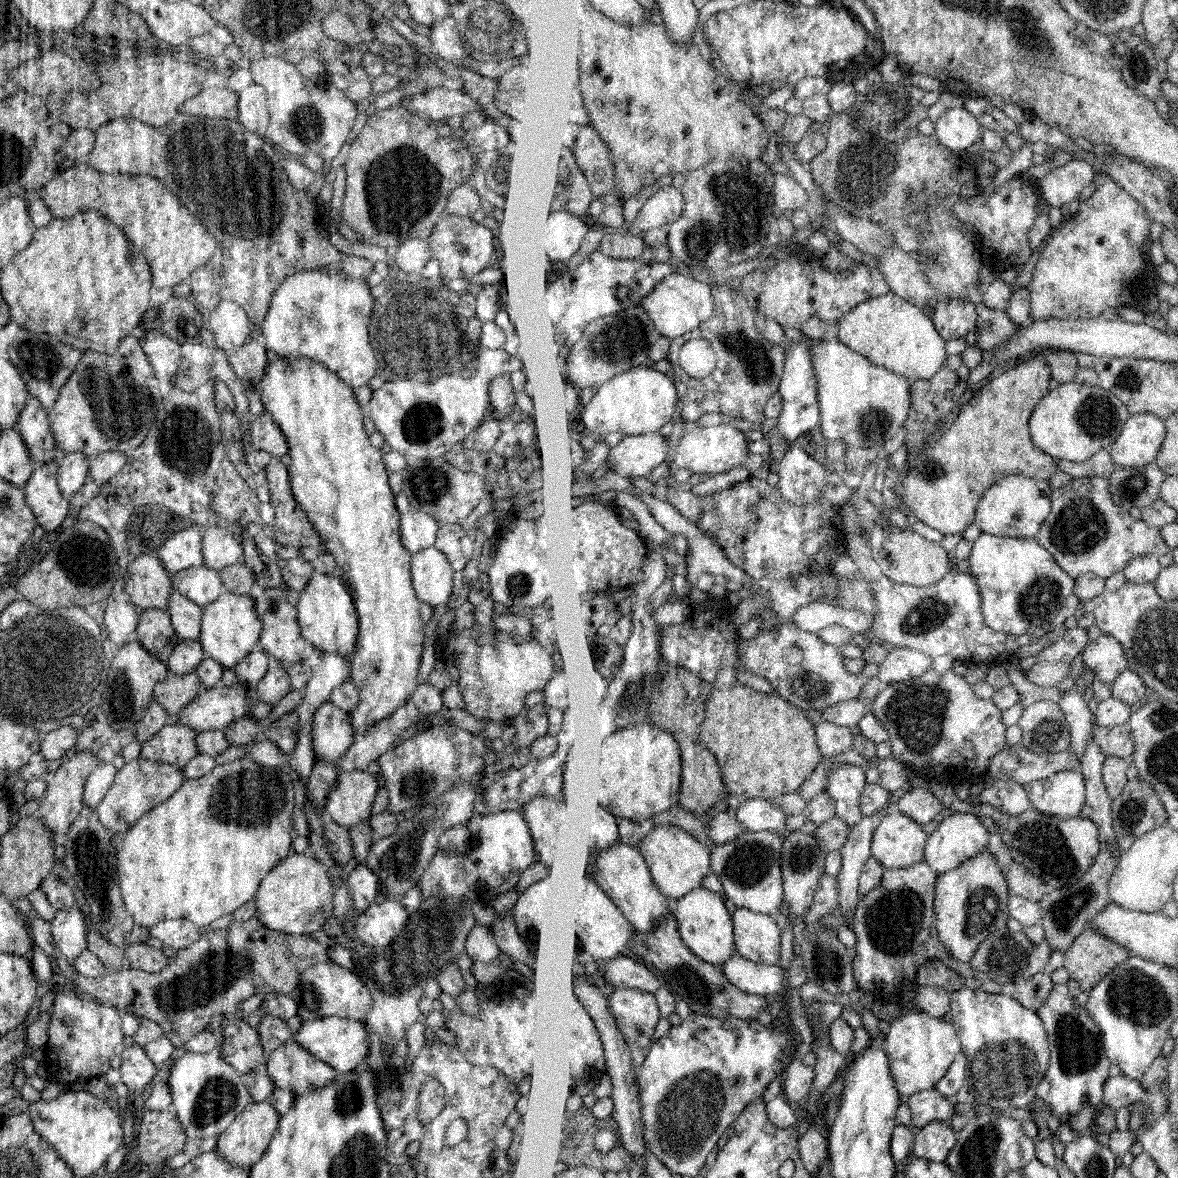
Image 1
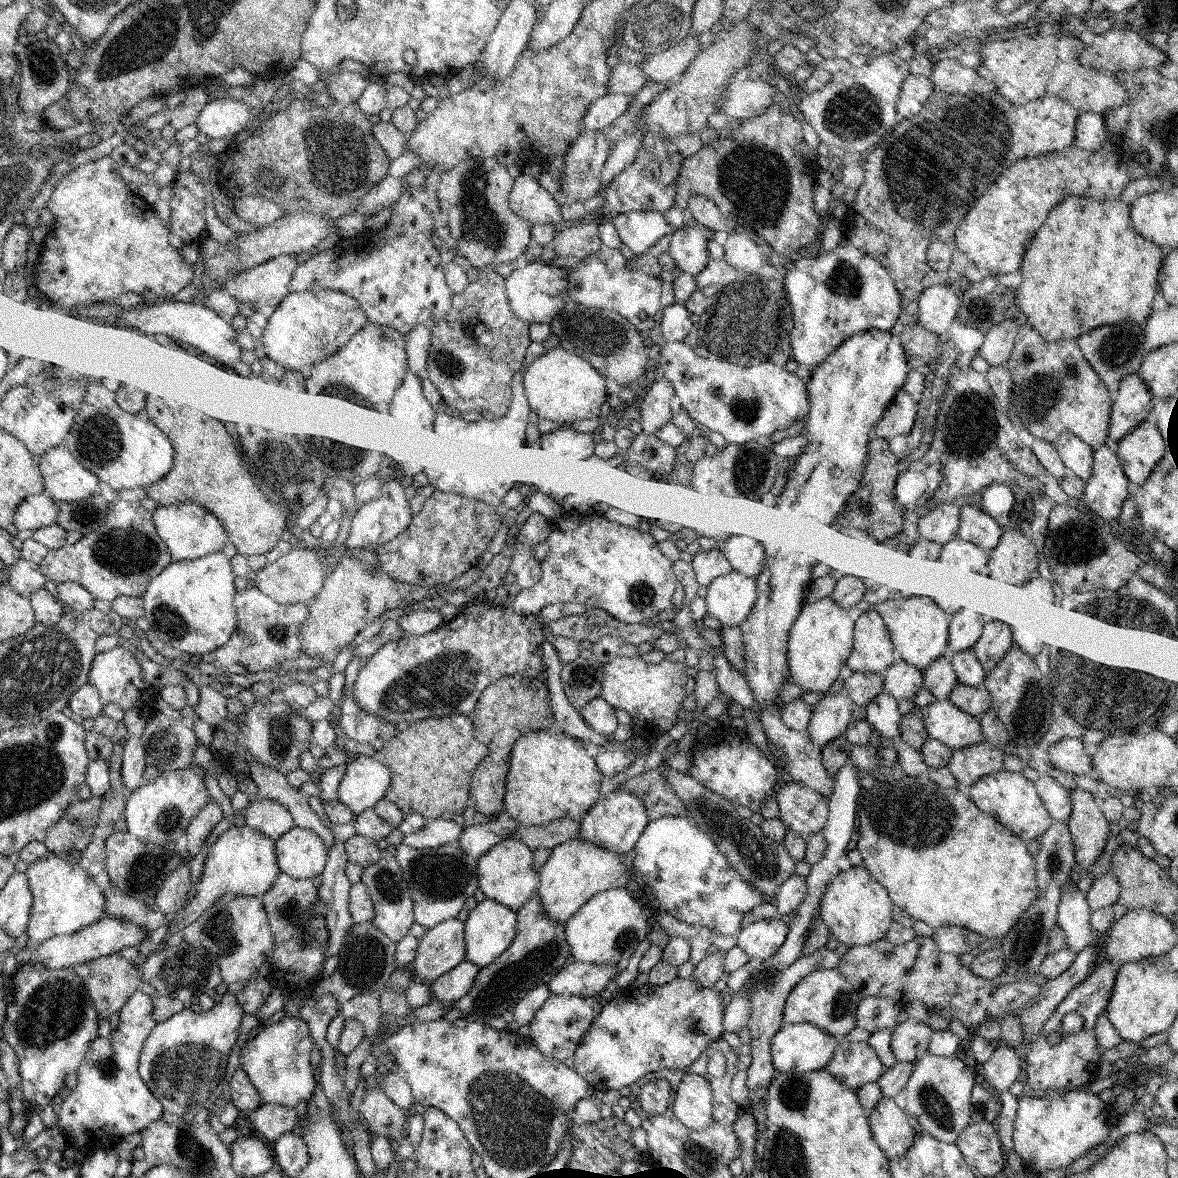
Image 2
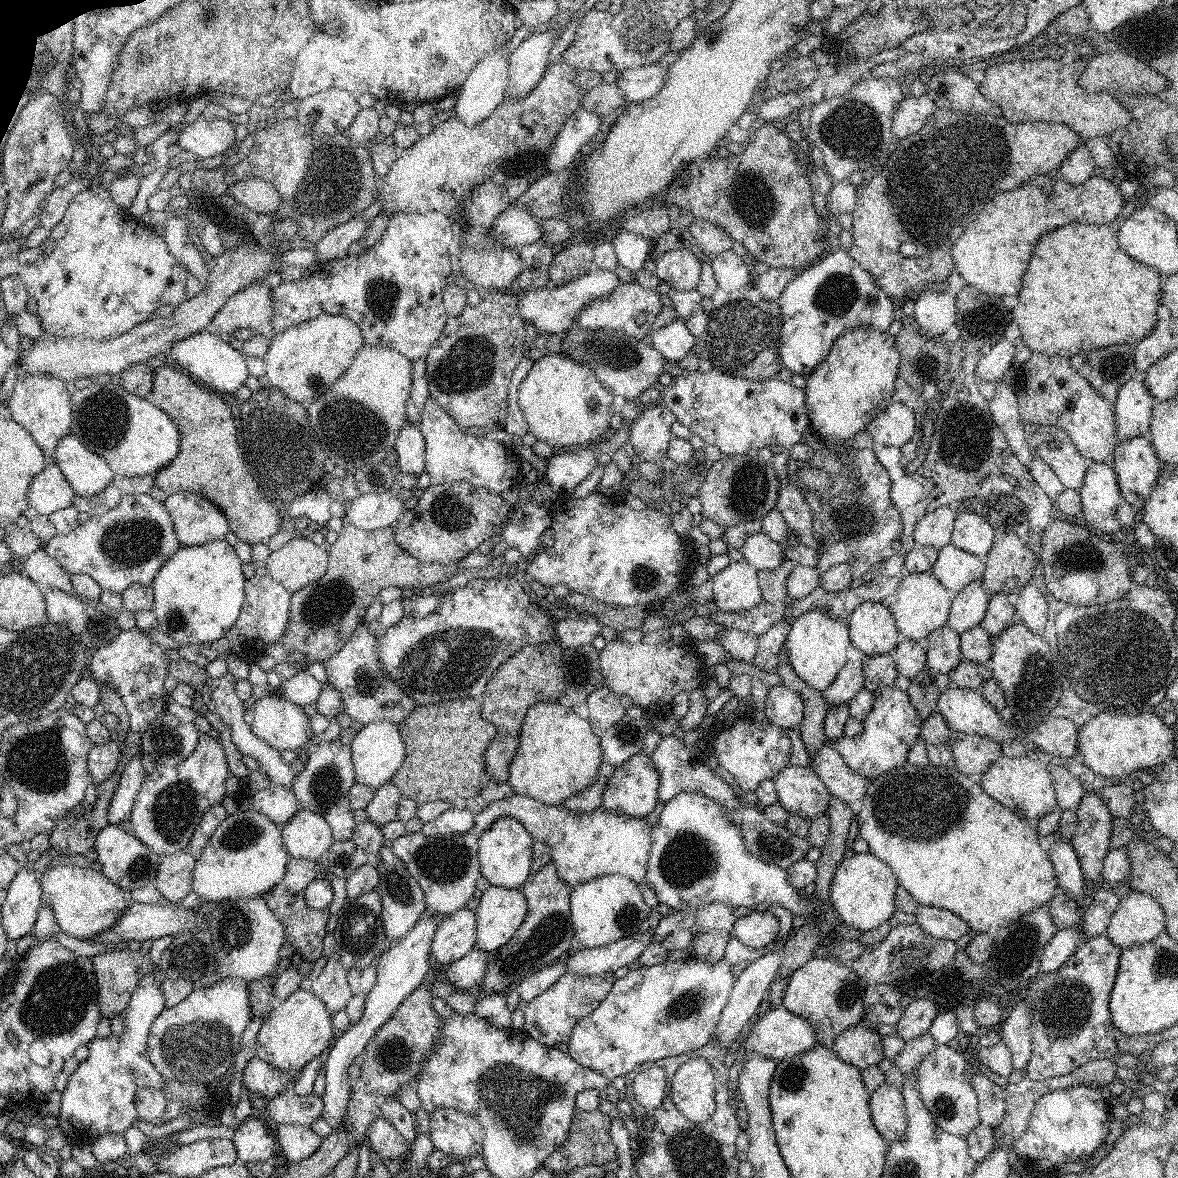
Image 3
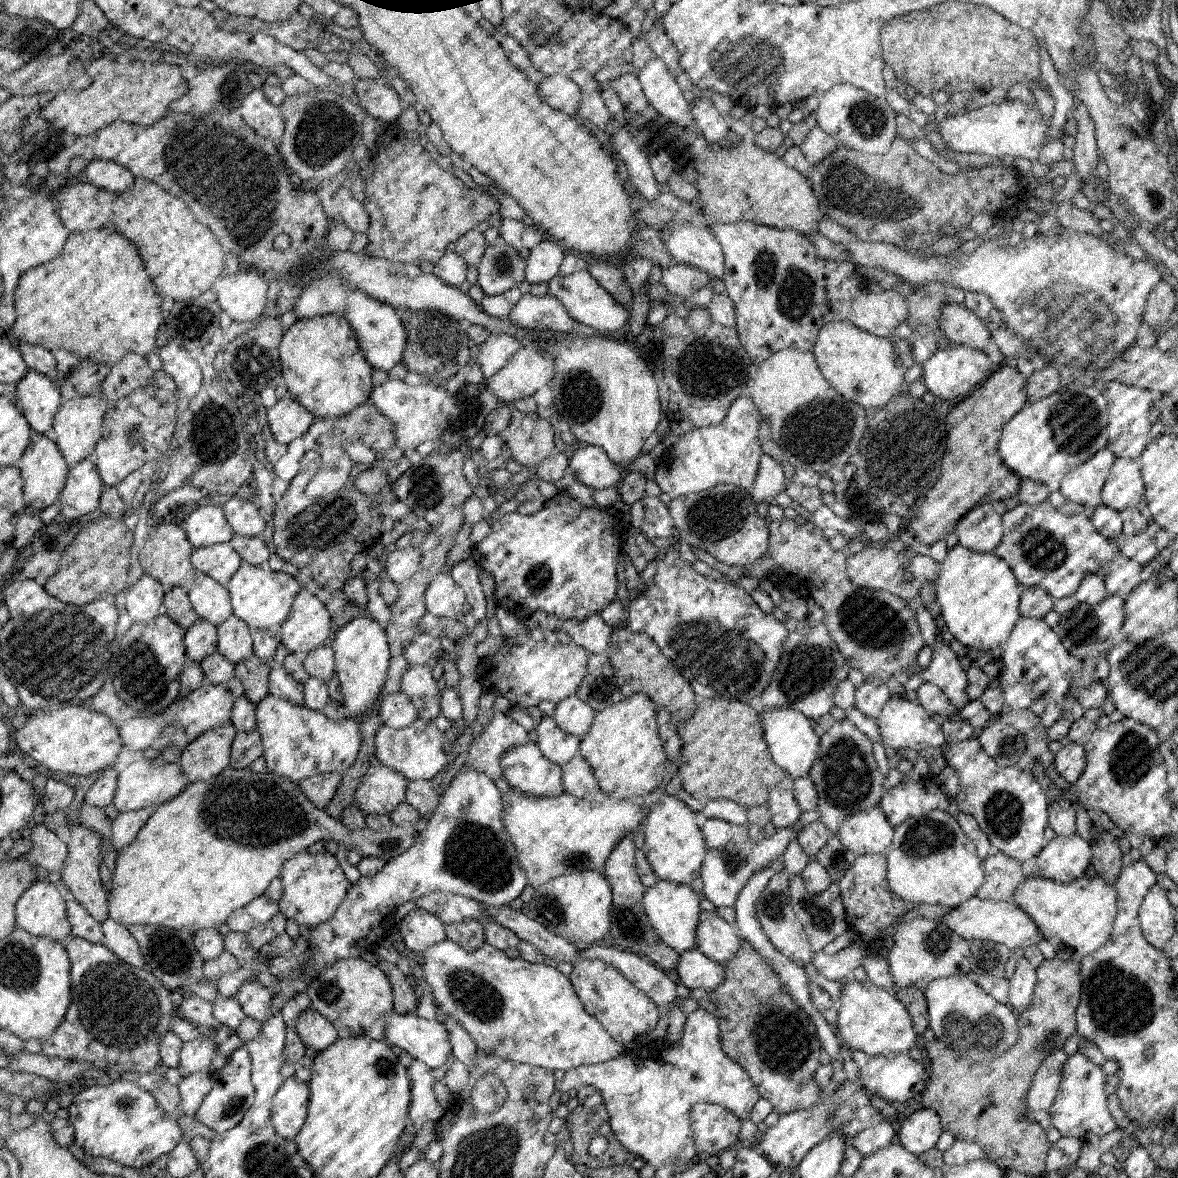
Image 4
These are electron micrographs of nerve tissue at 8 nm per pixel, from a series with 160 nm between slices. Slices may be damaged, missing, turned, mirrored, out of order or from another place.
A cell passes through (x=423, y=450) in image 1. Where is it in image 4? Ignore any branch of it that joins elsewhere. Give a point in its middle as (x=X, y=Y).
(x=417, y=414)

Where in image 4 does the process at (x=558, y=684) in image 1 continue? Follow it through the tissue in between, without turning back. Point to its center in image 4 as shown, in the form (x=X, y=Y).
(x=573, y=716)

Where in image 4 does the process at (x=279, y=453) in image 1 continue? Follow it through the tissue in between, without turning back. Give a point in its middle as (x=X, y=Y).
(x=288, y=420)

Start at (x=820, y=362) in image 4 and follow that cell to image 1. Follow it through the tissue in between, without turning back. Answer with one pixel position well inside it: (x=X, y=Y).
(x=888, y=331)

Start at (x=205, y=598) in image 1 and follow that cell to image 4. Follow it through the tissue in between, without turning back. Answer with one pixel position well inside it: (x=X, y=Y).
(x=220, y=562)

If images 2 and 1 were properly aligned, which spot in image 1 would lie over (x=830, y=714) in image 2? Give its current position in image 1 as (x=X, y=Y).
(x=324, y=700)

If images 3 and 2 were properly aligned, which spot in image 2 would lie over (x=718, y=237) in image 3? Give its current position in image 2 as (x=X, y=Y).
(x=721, y=227)

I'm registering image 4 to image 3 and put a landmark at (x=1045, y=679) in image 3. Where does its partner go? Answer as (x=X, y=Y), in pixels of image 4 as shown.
(x=132, y=679)

